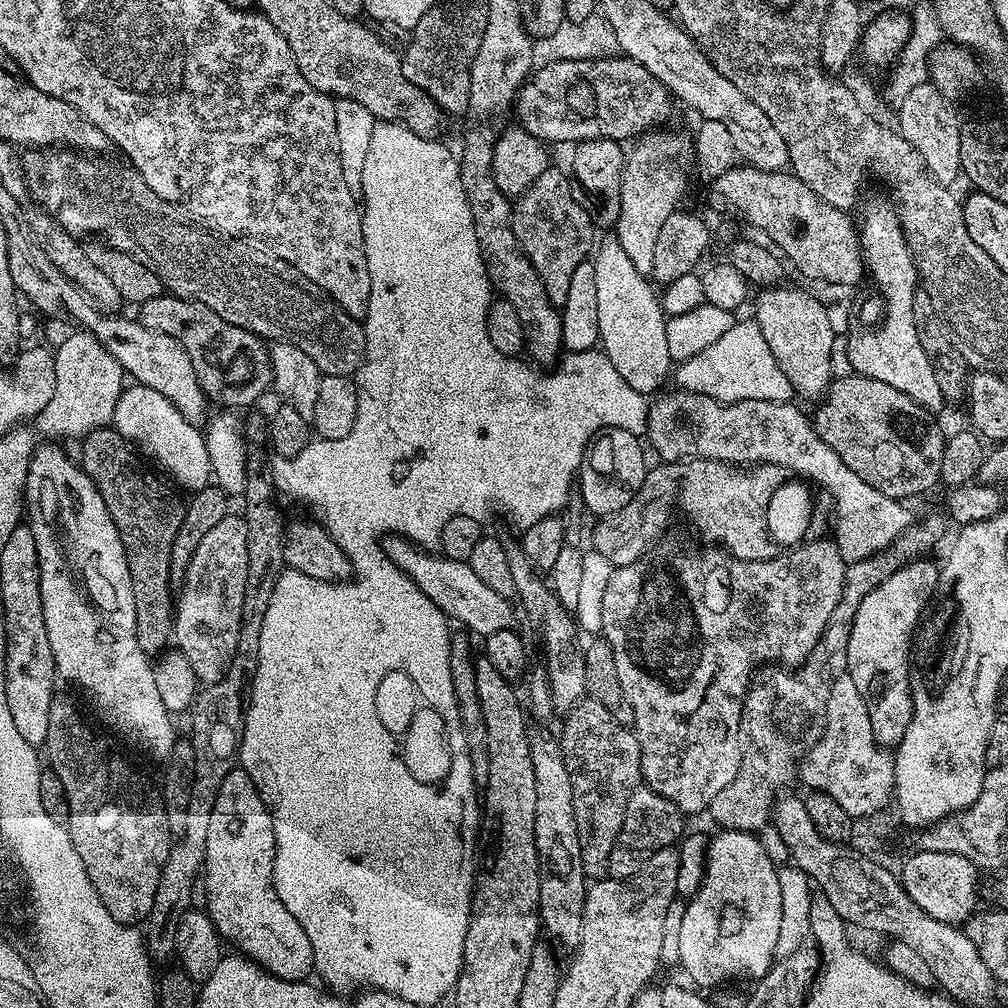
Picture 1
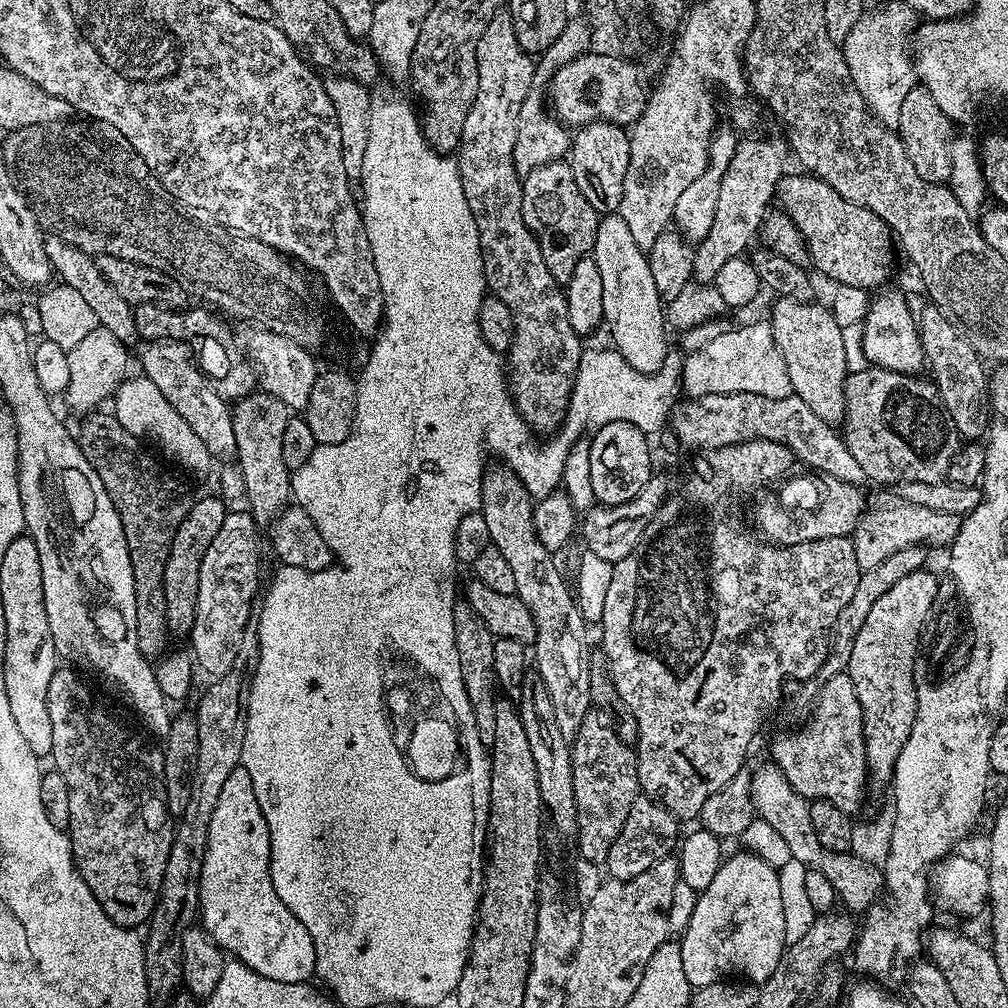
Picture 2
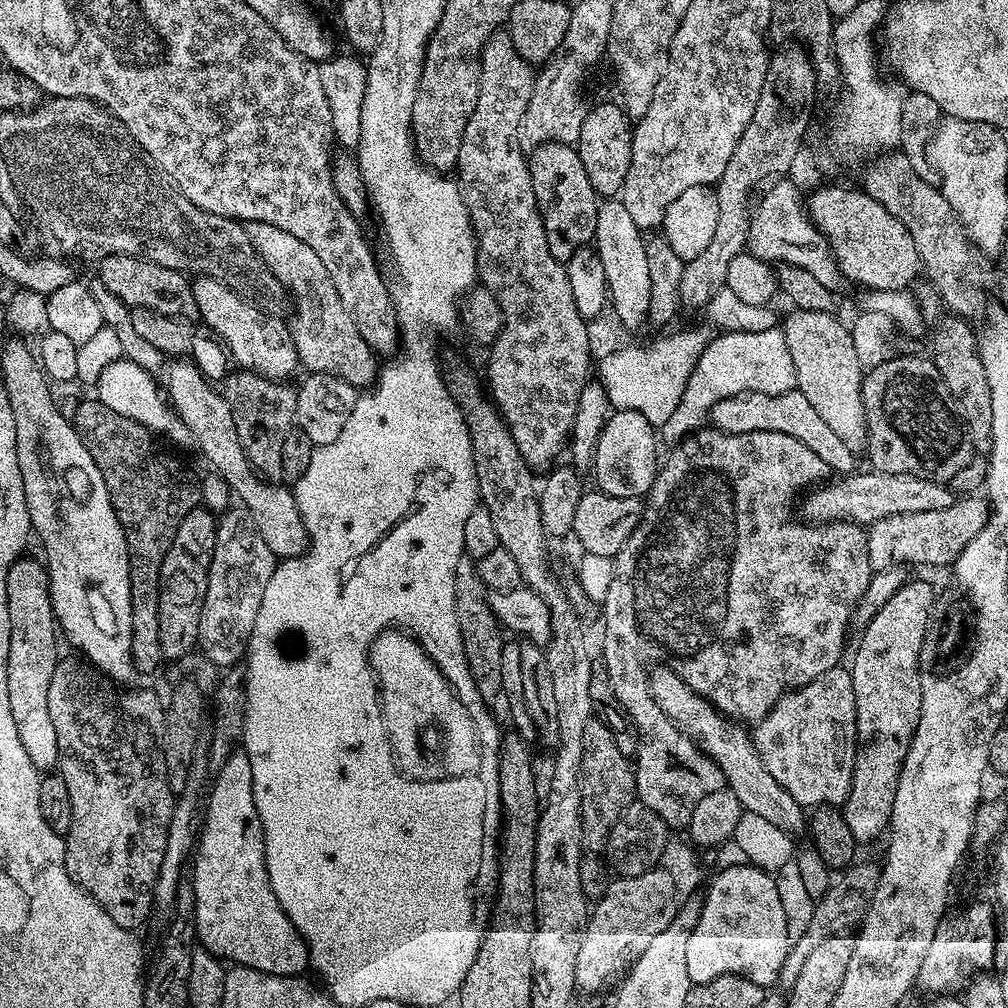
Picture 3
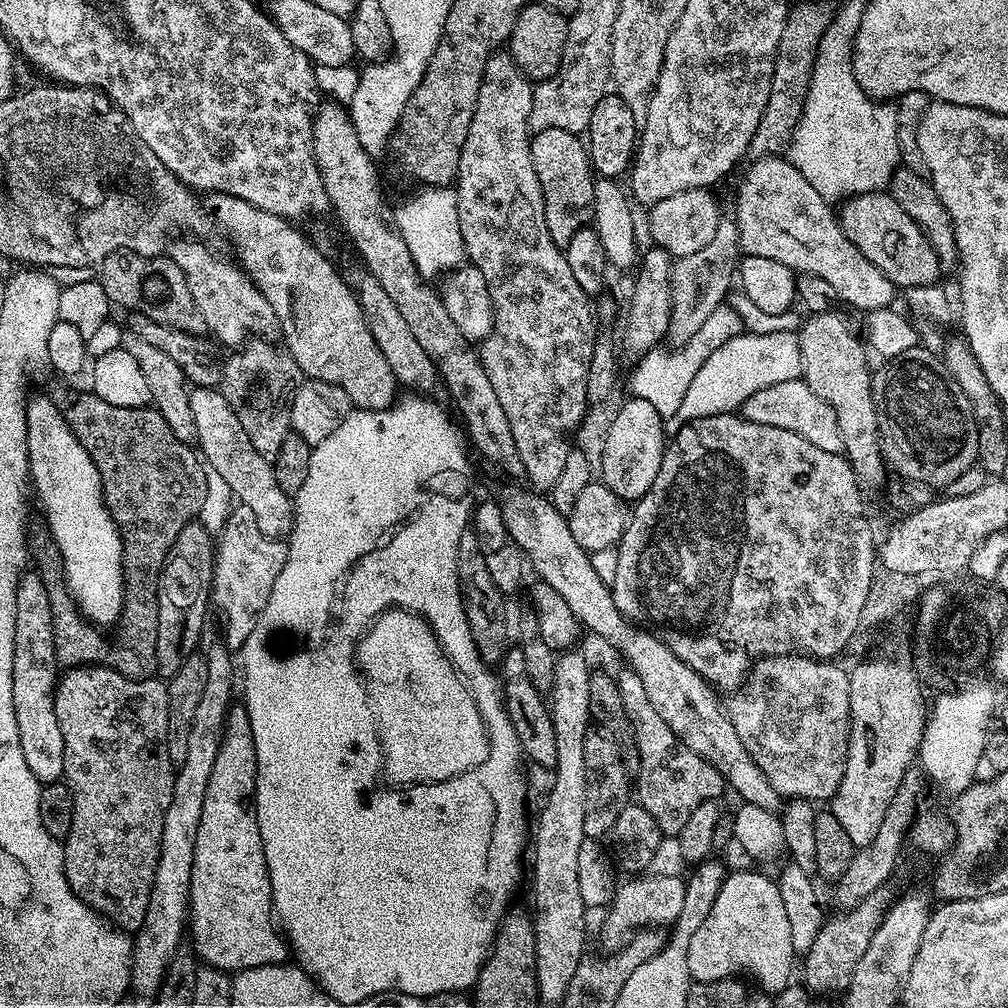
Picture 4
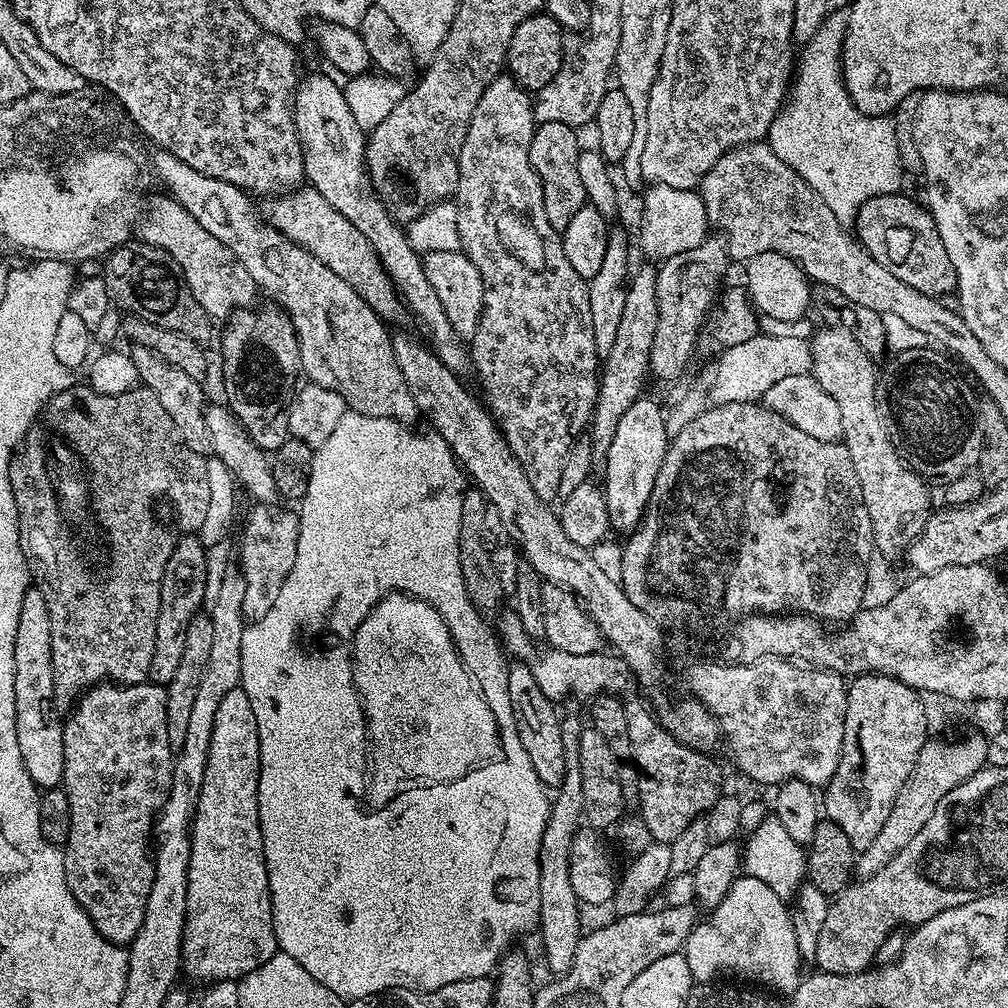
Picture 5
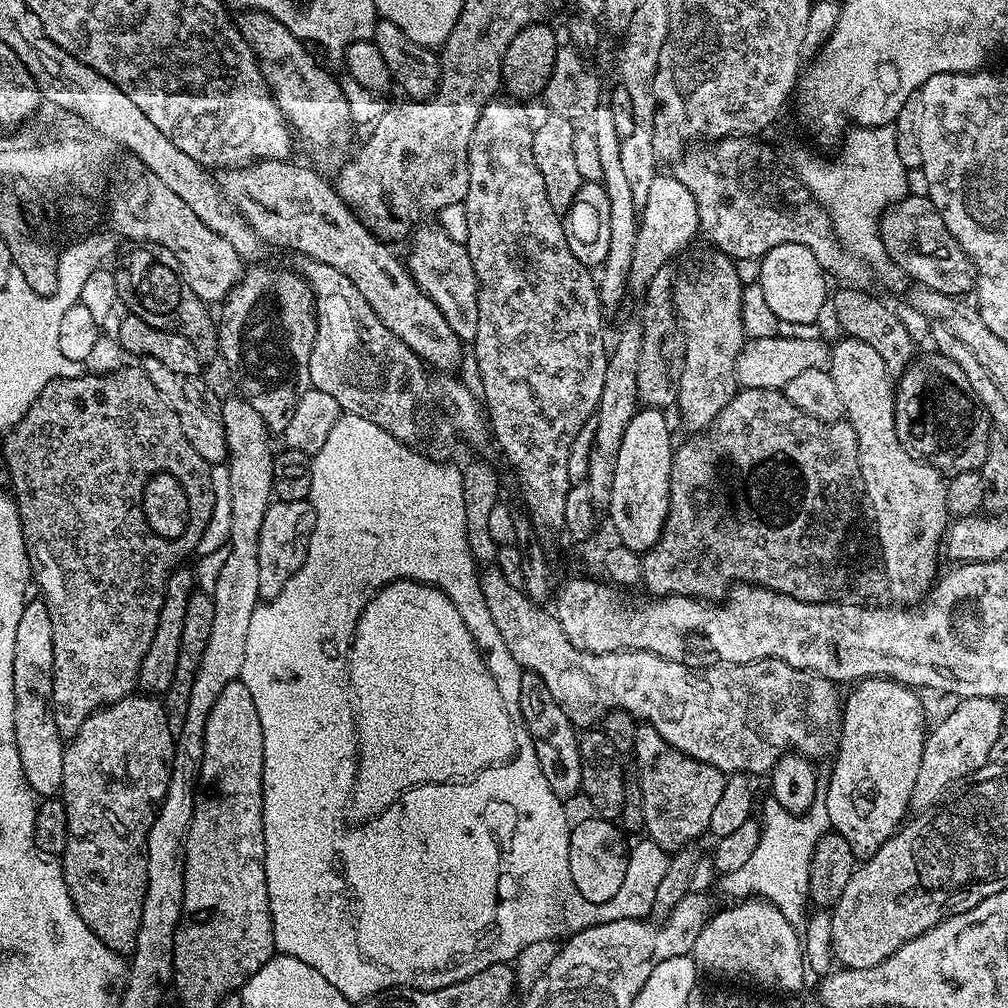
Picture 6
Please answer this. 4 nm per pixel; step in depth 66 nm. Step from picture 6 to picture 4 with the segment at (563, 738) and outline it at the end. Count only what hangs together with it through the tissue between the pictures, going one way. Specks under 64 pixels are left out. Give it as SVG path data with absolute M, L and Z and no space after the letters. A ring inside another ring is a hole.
M518 646L509 647L505 651L504 658L498 665L498 676L502 681L504 709L508 712L510 722L516 731L521 753L527 759L529 756L540 768L555 769L556 759L558 758L558 746L554 746L552 714L542 694L537 691L528 674L526 674L523 652Z

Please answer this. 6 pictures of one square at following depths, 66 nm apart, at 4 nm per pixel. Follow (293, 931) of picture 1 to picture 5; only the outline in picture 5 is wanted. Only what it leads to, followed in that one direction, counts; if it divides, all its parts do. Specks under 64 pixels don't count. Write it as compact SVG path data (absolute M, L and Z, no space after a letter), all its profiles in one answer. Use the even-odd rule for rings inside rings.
M239 687L230 690L230 694L226 694L226 698L222 698L222 702L218 705L218 714L214 717L214 734L210 734L210 754L206 758L206 774L202 774L202 790L198 798L198 806L196 812L192 816L192 841L190 842L190 866L188 867L188 885L186 886L186 918L184 919L184 937L180 943L180 962L182 965L183 975L189 976L192 980L205 980L205 985L211 986L218 980L235 980L237 982L244 979L246 974L258 970L258 966L262 966L262 962L270 962L270 958L276 955L278 945L276 943L276 935L274 934L274 926L272 925L272 895L270 894L270 886L268 885L268 871L266 870L266 862L264 861L264 843L262 842L262 830L260 829L260 819L258 818L258 778L260 777L260 743L258 742L258 722L254 719L254 709L250 707L250 698L246 698L244 689Z

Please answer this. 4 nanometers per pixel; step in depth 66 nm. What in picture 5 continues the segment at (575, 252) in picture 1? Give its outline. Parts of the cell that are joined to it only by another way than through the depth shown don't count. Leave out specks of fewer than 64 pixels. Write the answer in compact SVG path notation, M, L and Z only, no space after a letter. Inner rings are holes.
M562 122L537 123L536 133L530 142L530 166L538 174L542 182L542 202L546 206L546 218L550 218L550 226L563 233L566 226L578 210L582 210L588 195L582 186L582 178L578 175L578 158L582 151L580 140L576 137L577 129Z

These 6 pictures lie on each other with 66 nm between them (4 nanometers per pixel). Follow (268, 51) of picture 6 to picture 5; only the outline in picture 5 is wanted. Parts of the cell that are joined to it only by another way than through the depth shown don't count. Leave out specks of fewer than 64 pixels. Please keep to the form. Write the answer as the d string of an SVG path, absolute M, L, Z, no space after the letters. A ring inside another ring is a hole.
M326 74L308 76L305 80L303 77L294 97L292 117L302 146L305 181L352 223L365 236L366 242L370 242L370 246L374 246L407 311L411 315L413 312L417 322L428 331L427 339L433 354L454 373L469 371L469 345L454 330L450 318L446 318L446 306L442 306L442 298L438 298L434 286L430 286L430 278L426 278L421 253L408 241L407 231L396 223L387 203L376 193L379 191L366 171L366 132L358 126L358 122L354 122L354 114L346 102L343 87Z

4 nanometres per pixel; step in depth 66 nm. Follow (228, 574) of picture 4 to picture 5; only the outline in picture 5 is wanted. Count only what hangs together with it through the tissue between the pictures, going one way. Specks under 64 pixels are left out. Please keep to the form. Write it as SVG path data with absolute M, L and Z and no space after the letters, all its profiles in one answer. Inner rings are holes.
M264 502L257 503L256 509L248 516L244 524L244 533L240 536L240 565L238 571L244 577L246 598L242 598L242 610L245 621L251 622L263 618L274 606L274 598L278 598L278 590L282 582L290 574L294 566L294 558L298 550L298 532L300 530L300 517L295 511L271 512L269 505Z

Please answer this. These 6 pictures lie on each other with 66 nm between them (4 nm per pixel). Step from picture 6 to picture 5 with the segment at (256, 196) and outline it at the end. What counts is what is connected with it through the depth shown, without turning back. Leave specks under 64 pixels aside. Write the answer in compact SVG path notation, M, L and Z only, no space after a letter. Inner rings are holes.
M301 186L291 192L277 195L267 201L266 219L286 238L302 246L311 256L318 258L322 266L330 266L342 282L354 286L354 290L379 315L381 320L391 322L406 316L406 308L396 291L394 282L382 266L374 246L366 242L365 236L346 218L318 194L311 186Z

